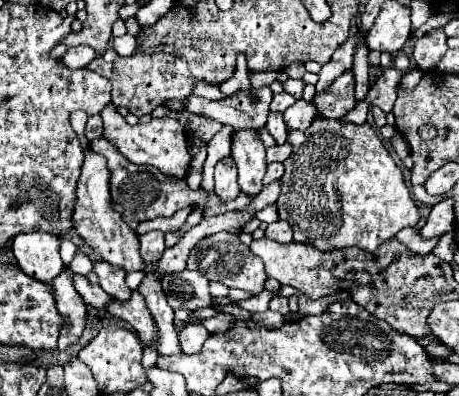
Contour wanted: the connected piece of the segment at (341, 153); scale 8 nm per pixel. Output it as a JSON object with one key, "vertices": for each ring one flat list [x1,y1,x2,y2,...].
{"vertices":[[317,115,307,131,289,131,287,143,293,151,283,161,283,191,275,205,279,219,291,223,295,241,309,243,321,251,351,245,375,251,403,227,417,225,417,203,369,123,353,125]]}

